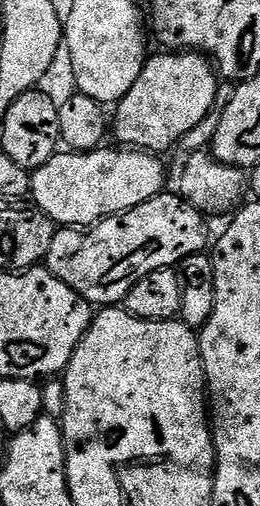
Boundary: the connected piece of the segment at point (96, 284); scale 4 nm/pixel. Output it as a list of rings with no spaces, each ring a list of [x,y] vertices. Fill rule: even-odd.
[[[165,191],[130,211],[97,221],[91,227],[57,228],[46,267],[94,307],[116,307],[138,279],[155,269],[179,266],[190,255],[205,252],[210,245],[206,222],[205,215],[184,198]]]

